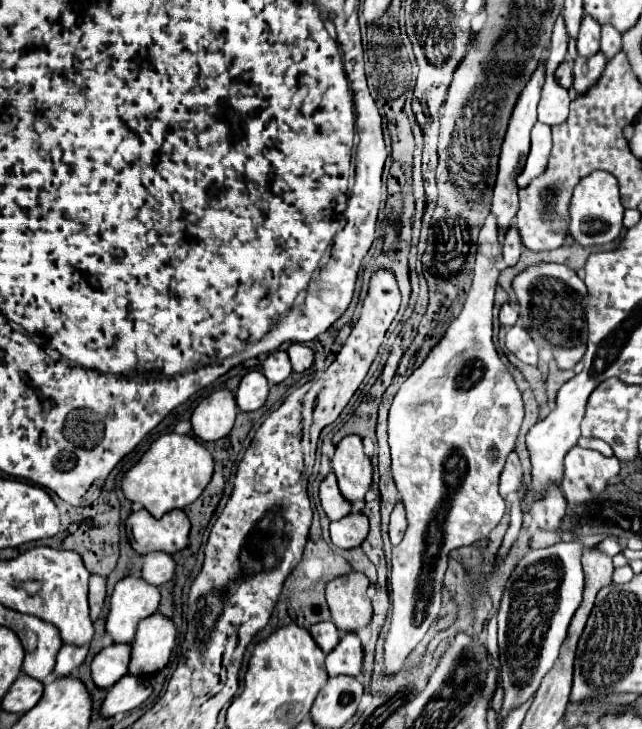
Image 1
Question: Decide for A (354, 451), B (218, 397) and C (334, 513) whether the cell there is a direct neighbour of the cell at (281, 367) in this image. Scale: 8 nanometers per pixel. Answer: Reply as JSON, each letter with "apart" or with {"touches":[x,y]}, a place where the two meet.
{"A":"apart","B":"apart","C":"apart"}

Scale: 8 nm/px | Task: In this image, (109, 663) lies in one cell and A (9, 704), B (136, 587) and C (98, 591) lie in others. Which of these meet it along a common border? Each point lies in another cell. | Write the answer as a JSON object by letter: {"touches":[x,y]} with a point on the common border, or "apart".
{"A":"apart","B":{"touches":[121,642]},"C":"apart"}

